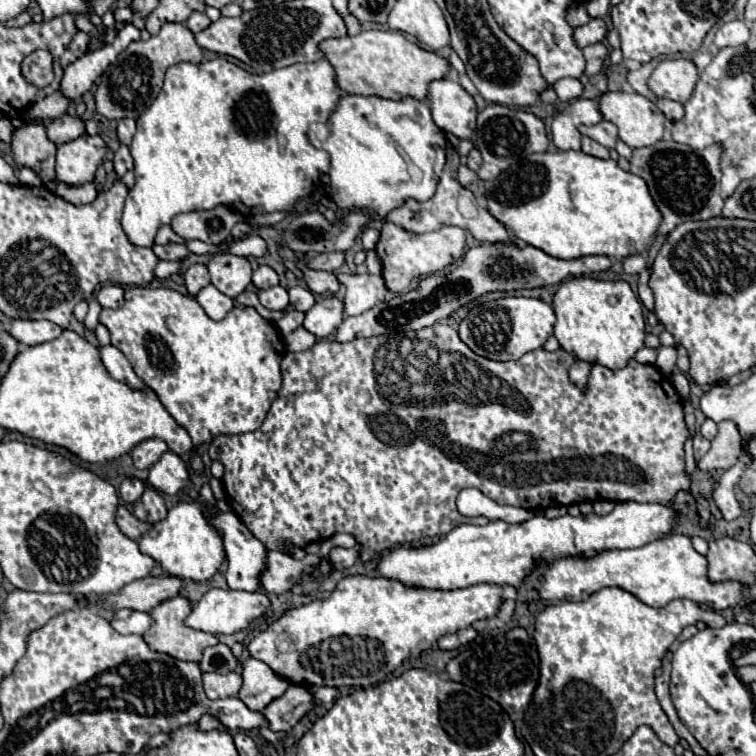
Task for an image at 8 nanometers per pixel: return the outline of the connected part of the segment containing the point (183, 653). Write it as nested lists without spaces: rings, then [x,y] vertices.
[[[173,597],[173,599],[167,599],[163,601],[159,607],[155,607],[151,611],[151,615],[155,617],[155,623],[149,627],[149,631],[143,635],[147,645],[153,649],[153,651],[159,651],[159,653],[167,653],[175,659],[181,659],[181,661],[195,661],[199,663],[201,657],[203,657],[203,649],[205,647],[211,647],[211,645],[217,645],[219,639],[217,635],[213,633],[205,633],[205,631],[197,631],[197,629],[191,629],[187,627],[183,621],[187,619],[187,615],[191,613],[193,605],[187,597]]]

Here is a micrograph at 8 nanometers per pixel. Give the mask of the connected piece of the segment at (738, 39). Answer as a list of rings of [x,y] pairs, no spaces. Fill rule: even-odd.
[[[741,19],[723,23],[715,33],[715,45],[719,49],[727,47],[727,45],[743,45],[743,43],[747,43],[747,39],[749,39],[749,29],[747,29],[745,21],[741,21]]]

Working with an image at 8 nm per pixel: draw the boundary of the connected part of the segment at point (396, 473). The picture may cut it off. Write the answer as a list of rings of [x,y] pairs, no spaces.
[[[443,323],[429,327],[429,337],[419,339],[415,331],[397,335],[379,335],[371,339],[353,339],[349,343],[339,343],[335,339],[321,339],[311,349],[301,353],[287,353],[281,361],[283,387],[273,401],[267,419],[257,431],[241,435],[219,435],[209,447],[211,459],[217,459],[225,467],[223,485],[227,491],[227,501],[235,515],[247,525],[247,529],[269,549],[291,553],[293,547],[305,547],[313,541],[325,541],[335,533],[349,533],[361,547],[359,559],[363,563],[377,559],[377,555],[395,549],[397,545],[407,545],[425,537],[441,537],[463,523],[479,525],[477,517],[463,517],[457,511],[455,499],[461,489],[475,487],[499,505],[519,505],[523,509],[547,509],[555,505],[573,505],[583,501],[637,501],[637,503],[659,503],[665,507],[675,507],[673,499],[679,491],[689,491],[691,475],[685,471],[685,451],[683,445],[689,439],[689,429],[683,417],[683,403],[673,383],[653,365],[641,365],[635,359],[627,363],[625,369],[607,369],[595,365],[587,391],[581,391],[569,381],[569,367],[575,363],[575,355],[565,349],[549,353],[545,349],[535,349],[523,355],[519,361],[491,361],[473,353],[461,339],[459,333]]]

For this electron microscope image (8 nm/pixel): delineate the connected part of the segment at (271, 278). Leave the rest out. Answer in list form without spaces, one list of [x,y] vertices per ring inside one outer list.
[[[259,265],[255,271],[253,271],[253,283],[257,289],[267,289],[267,287],[273,287],[279,283],[279,275],[275,273],[273,267],[269,265]]]

